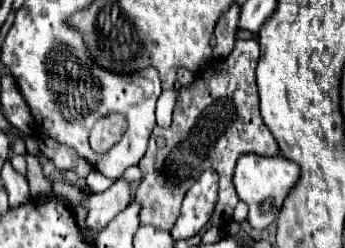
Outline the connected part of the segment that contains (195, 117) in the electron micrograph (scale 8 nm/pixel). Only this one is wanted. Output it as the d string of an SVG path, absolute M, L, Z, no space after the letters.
M238 39L234 51L226 59L216 61L206 71L196 75L192 87L180 89L172 125L168 129L156 127L152 131L148 151L138 163L144 179L138 185L134 199L144 205L140 213L142 223L170 231L180 215L180 205L186 191L196 181L196 175L206 169L218 171L218 196L224 197L223 215L225 218L231 217L232 221L233 210L238 203L238 195L232 185L236 159L244 153L278 153L278 143L260 115L254 73L258 57L260 47L256 39Z

